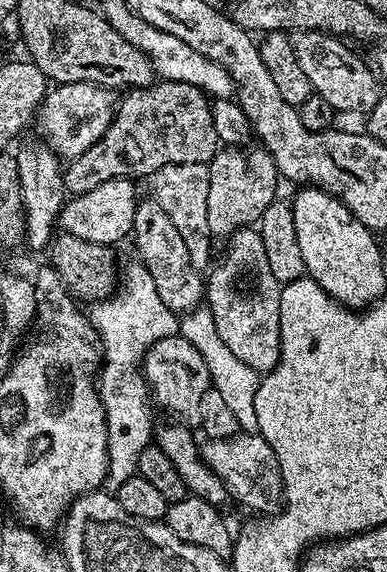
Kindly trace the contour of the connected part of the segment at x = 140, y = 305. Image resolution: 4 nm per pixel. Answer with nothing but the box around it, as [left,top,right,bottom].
[88,261,180,493]

